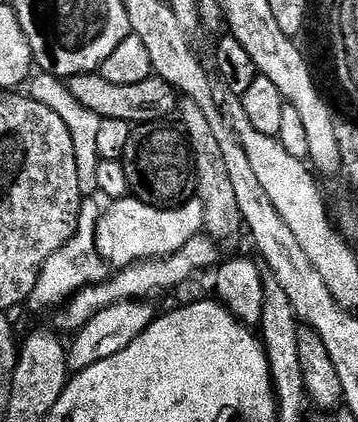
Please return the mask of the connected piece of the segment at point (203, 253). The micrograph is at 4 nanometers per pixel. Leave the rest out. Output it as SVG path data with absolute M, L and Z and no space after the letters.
M200 232L193 236L183 248L171 255L165 255L163 258L151 258L133 263L123 269L116 269L104 282L98 282L92 286L87 286L72 294L66 302L62 303L54 311L55 326L54 329L59 332L71 330L78 332L82 326L89 324L89 320L97 312L109 308L118 302L134 302L136 300L147 300L152 296L150 294L159 294L162 290L169 290L173 286L179 286L182 282L190 280L194 274L199 274L202 270L210 271L218 267L221 262L219 258L221 246L214 239Z

